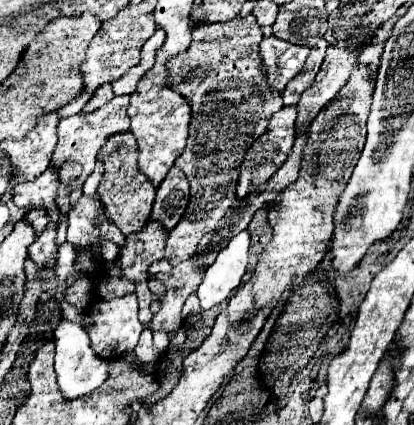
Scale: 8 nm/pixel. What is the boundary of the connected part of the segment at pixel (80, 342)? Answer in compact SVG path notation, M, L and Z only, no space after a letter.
M60 318L56 324L56 330L54 330L54 344L56 344L54 368L56 368L60 392L66 400L74 400L78 396L90 394L108 378L108 362L94 354L94 350L90 348L90 338L82 324Z

